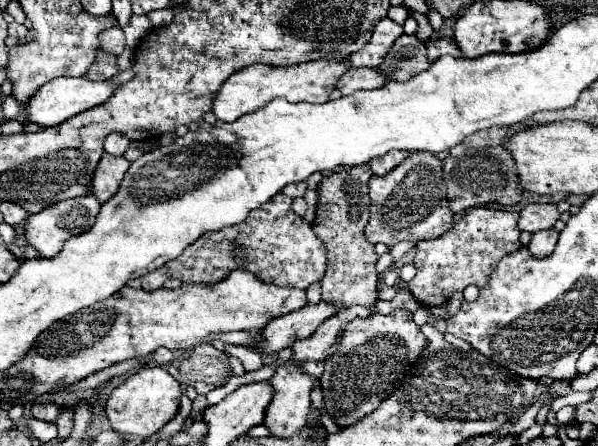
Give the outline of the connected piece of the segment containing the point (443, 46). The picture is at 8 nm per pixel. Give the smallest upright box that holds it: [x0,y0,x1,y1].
[426,39,464,63]

